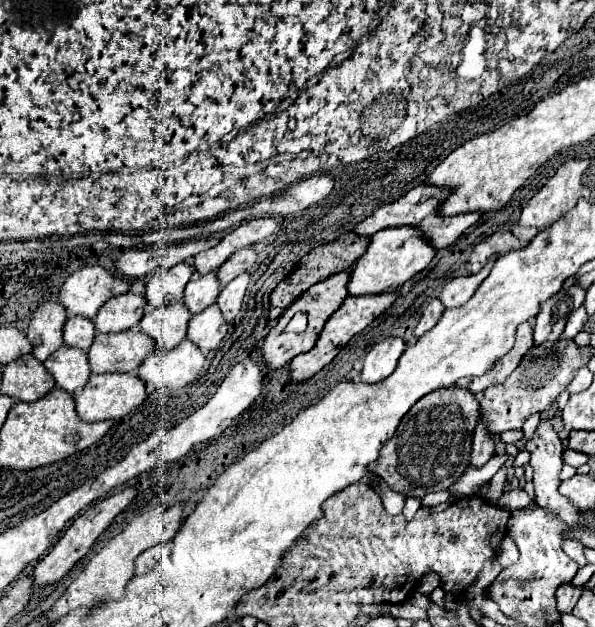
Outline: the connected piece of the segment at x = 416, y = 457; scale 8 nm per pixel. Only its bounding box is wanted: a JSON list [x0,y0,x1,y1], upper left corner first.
[368,387,478,499]

